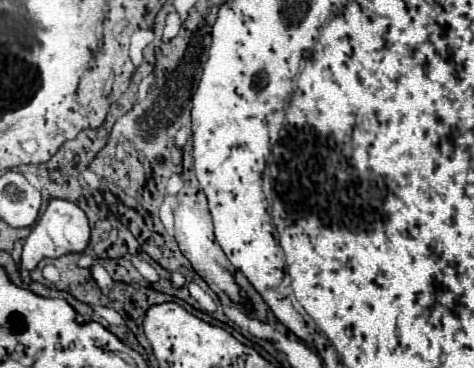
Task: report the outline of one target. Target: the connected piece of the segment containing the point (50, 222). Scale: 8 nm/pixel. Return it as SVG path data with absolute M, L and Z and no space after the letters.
M54 198L54 200L50 200L48 208L40 216L40 220L34 224L30 236L26 238L20 266L30 272L44 258L60 258L60 256L70 254L70 252L82 252L88 246L88 240L90 240L90 226L88 226L88 218L86 218L84 210L80 210L70 200Z

